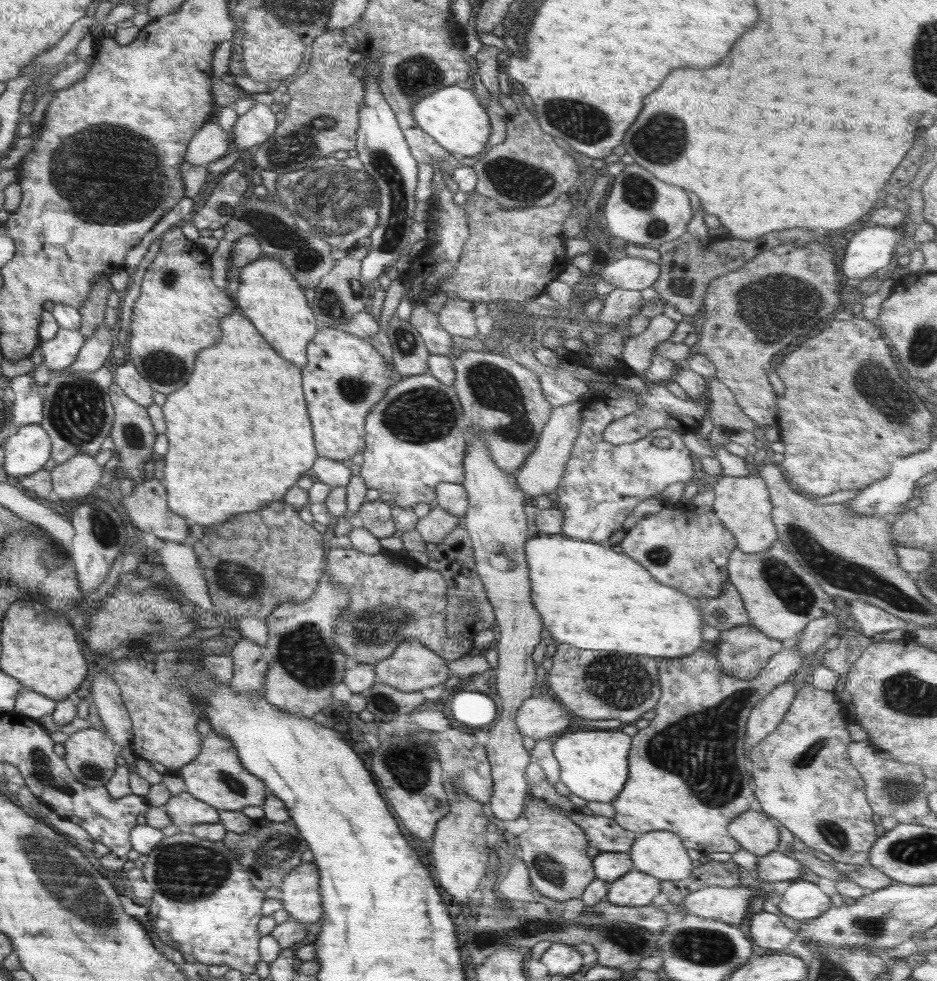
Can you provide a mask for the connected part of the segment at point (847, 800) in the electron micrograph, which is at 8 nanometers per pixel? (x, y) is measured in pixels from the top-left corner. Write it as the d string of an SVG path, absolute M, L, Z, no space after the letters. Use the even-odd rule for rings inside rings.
M810 682L800 688L776 730L750 750L756 782L756 786L752 784L753 798L758 799L766 815L792 831L799 844L828 854L835 862L860 866L869 862L870 849L879 836L872 821L874 812L866 800L864 781L848 756L848 746L853 741L846 725L852 719L844 717L842 709L833 692L814 688Z

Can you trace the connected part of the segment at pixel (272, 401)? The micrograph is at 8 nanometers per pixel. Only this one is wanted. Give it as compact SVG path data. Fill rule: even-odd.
M234 310L230 316L224 316L220 320L220 330L222 330L222 338L218 340L218 344L206 348L204 352L198 354L196 358L196 370L190 376L190 380L184 384L184 388L172 392L167 396L166 403L162 407L163 415L166 421L165 435L170 442L168 454L164 456L166 460L166 468L164 468L164 480L166 480L166 490L168 490L168 506L172 508L172 512L180 514L188 522L196 522L203 526L212 526L223 523L234 516L234 514L244 514L244 512L254 512L260 510L266 505L274 501L282 501L283 496L292 488L298 479L310 473L314 461L318 458L315 449L315 440L313 437L313 428L309 414L306 412L306 402L302 396L301 368L294 366L292 362L288 362L285 358L280 358L271 344L257 332L248 318L243 317L240 310Z

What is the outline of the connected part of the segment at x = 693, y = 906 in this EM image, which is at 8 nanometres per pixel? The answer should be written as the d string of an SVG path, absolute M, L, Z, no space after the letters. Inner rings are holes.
M742 885L732 888L708 887L688 894L688 898L684 897L684 902L678 906L683 908L688 915L712 917L739 925L748 910L750 900L765 893L762 887L758 889L758 893Z

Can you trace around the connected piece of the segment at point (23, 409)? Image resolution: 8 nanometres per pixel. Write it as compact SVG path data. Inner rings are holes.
M28 373L13 377L9 386L15 423L20 426L39 424L43 419L43 398L33 375Z

